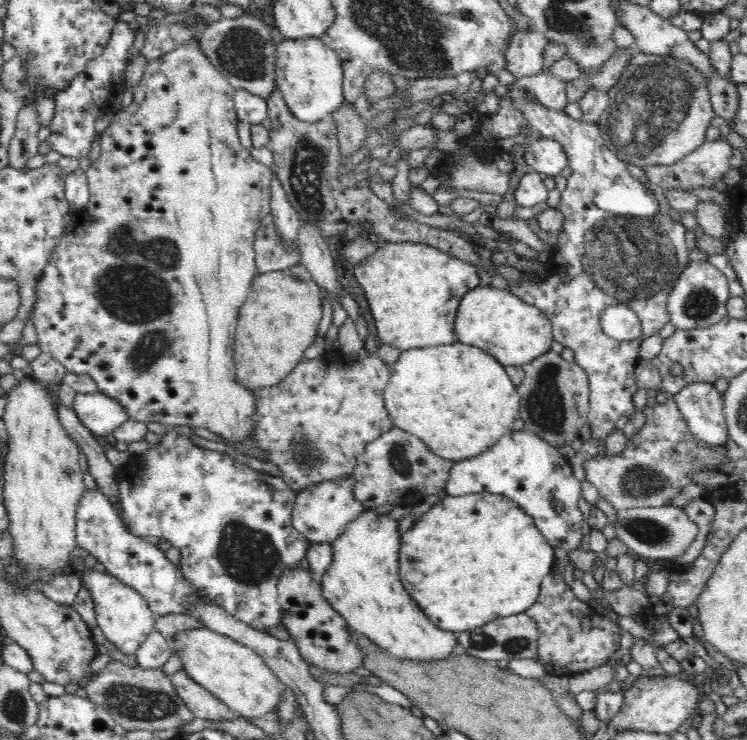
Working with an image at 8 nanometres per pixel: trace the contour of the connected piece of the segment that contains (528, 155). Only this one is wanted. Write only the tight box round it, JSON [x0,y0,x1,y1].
[524,137,569,176]

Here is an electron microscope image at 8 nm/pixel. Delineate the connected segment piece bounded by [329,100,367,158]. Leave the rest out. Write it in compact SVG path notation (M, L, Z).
M344 100L329 116L337 127L337 138L339 141L342 157L348 157L357 148L362 147L367 136L367 124L354 108L353 103Z

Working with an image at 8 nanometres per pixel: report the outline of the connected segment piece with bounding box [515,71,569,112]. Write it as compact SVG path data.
M544 71L540 74L516 79L515 86L531 92L544 106L554 111L564 111L568 102L566 81Z

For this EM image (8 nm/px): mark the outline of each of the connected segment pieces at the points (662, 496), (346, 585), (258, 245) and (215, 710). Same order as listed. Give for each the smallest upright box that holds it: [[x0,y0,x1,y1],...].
[[584,399,728,511],[320,511,458,662],[254,224,300,274],[171,668,238,720]]

